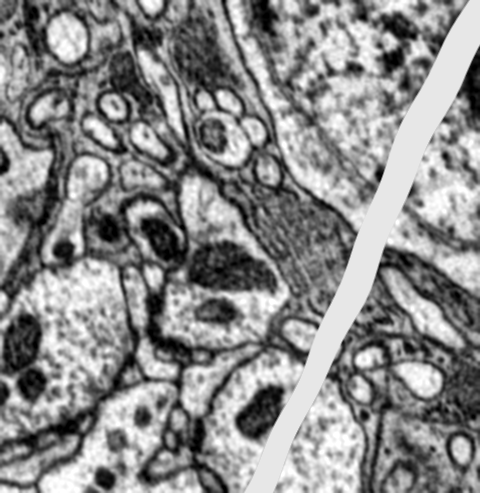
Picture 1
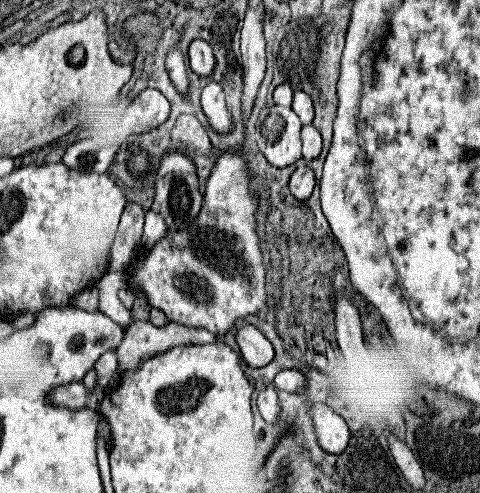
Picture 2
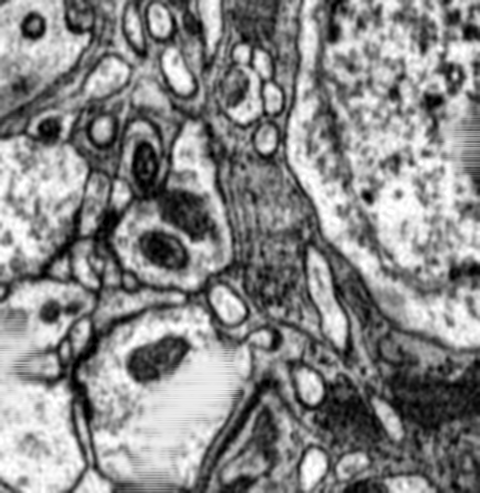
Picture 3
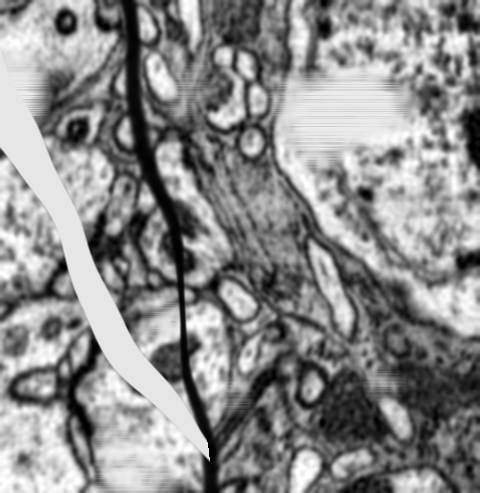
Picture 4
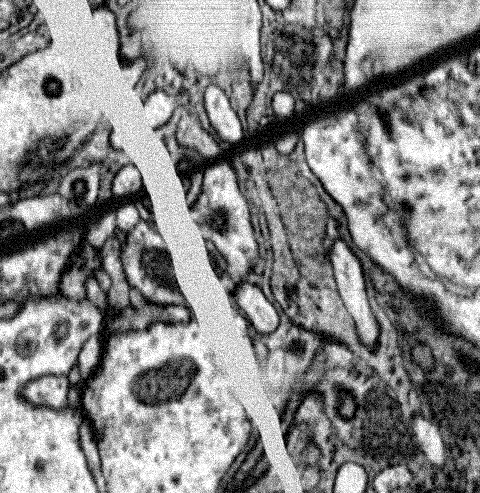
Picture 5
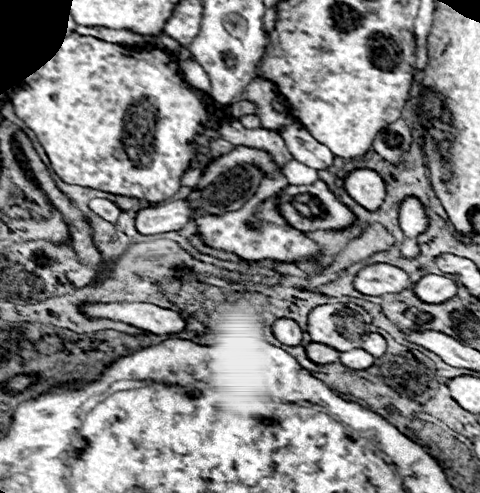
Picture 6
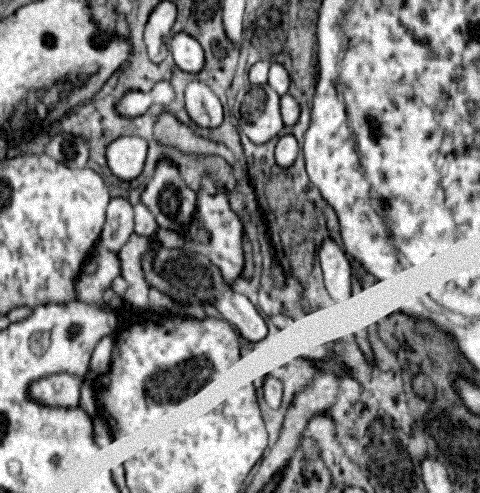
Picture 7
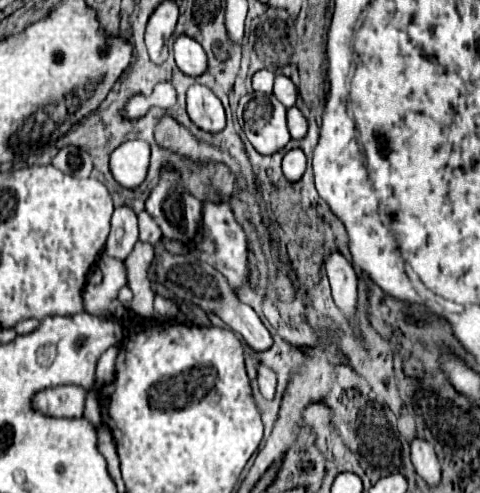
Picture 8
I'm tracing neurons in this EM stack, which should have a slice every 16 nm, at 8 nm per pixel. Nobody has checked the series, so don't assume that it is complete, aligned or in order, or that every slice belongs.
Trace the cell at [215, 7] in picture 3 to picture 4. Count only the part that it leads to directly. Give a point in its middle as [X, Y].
[188, 1]

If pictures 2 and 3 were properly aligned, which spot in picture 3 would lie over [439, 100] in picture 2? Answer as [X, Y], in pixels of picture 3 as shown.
[398, 50]

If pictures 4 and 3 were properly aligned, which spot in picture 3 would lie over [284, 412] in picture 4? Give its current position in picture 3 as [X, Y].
[290, 411]

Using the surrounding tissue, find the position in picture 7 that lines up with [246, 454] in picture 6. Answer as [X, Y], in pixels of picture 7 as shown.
[413, 130]

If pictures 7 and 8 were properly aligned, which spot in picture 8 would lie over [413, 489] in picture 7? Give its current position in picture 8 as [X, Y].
[402, 468]

